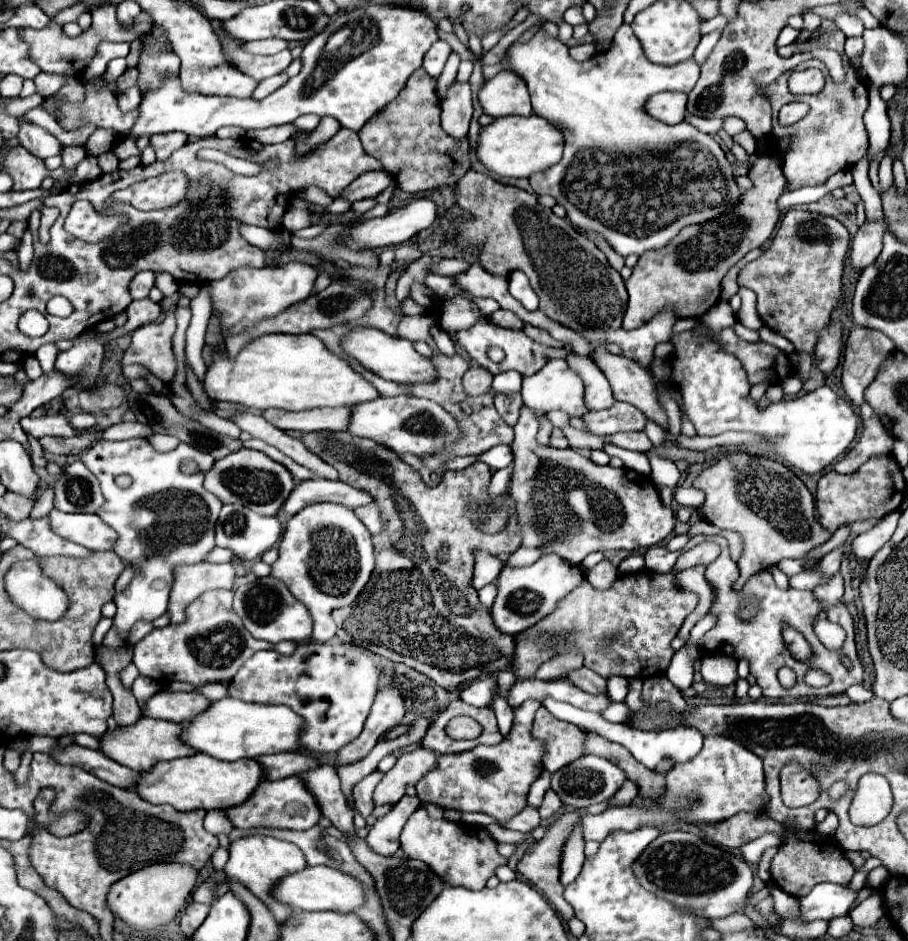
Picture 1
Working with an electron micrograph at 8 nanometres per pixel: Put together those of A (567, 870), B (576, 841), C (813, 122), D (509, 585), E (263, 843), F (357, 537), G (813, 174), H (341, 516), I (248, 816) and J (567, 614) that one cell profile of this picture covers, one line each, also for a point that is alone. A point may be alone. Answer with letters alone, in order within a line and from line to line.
A B
C G
D
E
F H
I
J

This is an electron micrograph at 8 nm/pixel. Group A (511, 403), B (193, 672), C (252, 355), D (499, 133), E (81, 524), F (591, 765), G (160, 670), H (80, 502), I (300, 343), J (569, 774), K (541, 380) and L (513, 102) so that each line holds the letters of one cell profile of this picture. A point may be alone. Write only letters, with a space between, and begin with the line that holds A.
A
B G
C I
D
E
F J
H
K
L

